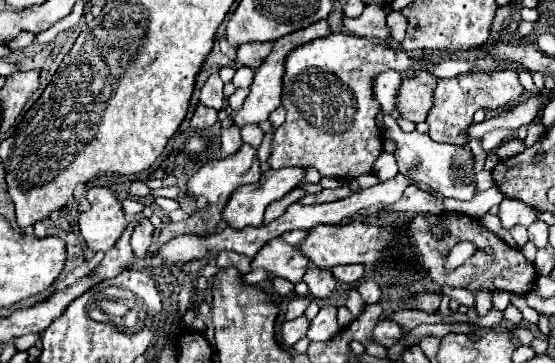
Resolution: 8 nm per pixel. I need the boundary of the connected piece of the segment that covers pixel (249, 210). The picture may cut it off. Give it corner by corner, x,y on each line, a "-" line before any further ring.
302,167
270,169
262,173
262,179
256,185
242,185
232,193
224,209
224,221
234,229
248,225
260,227
264,221
264,209
298,187
304,181
304,175
306,169

